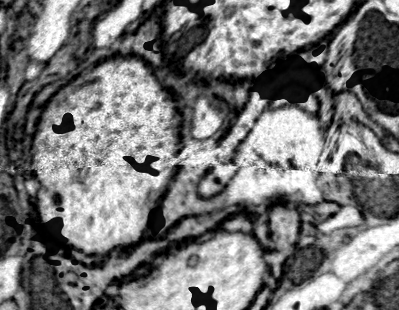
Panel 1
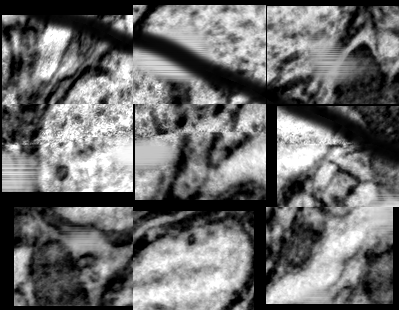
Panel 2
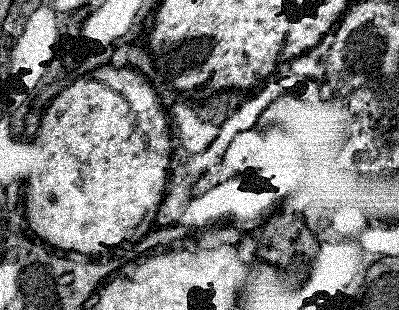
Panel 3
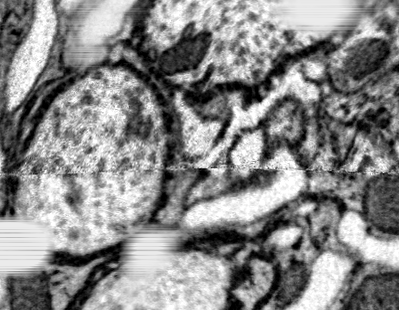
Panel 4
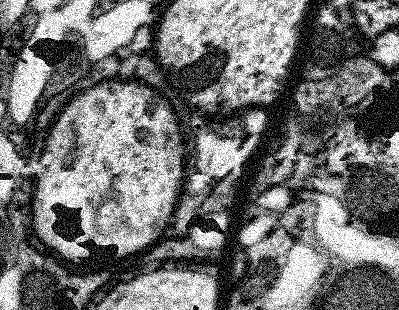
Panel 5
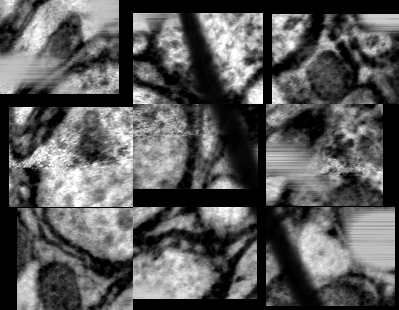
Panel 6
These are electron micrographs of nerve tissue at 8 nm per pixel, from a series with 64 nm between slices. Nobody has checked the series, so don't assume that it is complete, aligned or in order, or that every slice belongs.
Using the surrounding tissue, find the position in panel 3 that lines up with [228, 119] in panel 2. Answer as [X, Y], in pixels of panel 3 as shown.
[219, 155]

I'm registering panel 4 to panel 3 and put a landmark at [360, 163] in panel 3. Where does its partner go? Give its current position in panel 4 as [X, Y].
[365, 168]

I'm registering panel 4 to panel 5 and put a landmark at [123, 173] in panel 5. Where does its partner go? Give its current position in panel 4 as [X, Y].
[101, 171]

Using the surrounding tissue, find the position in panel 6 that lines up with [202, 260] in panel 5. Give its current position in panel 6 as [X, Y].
[202, 229]

